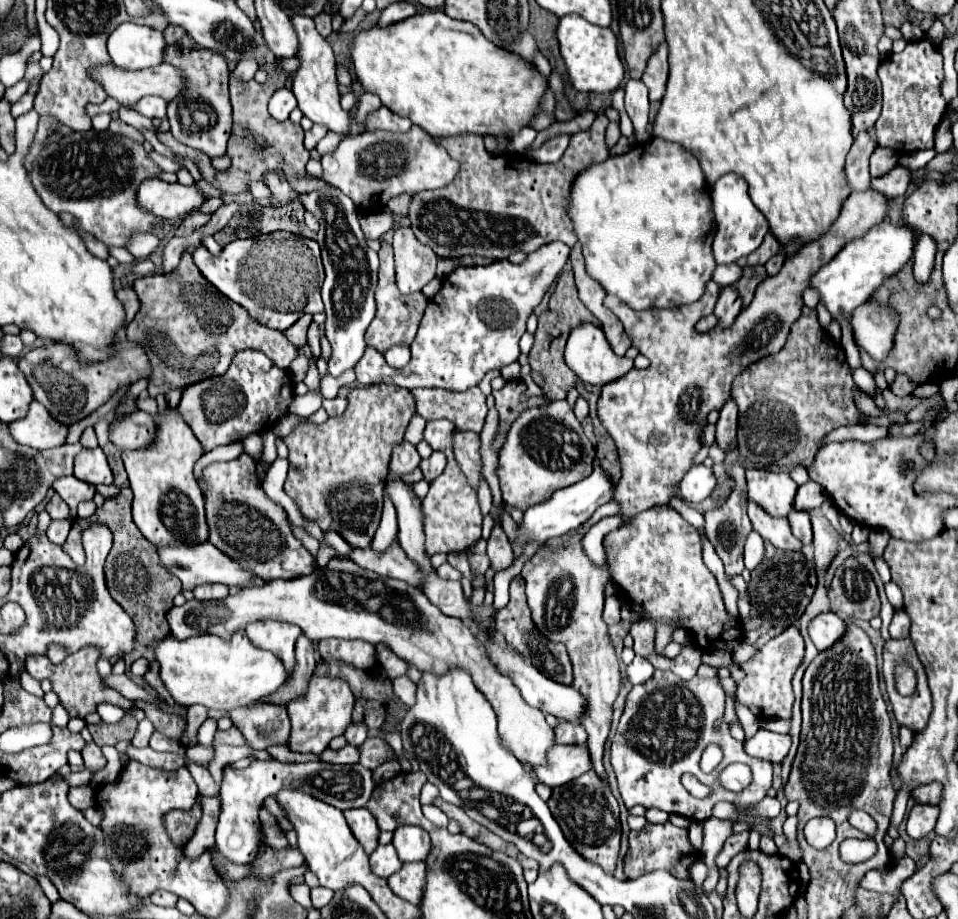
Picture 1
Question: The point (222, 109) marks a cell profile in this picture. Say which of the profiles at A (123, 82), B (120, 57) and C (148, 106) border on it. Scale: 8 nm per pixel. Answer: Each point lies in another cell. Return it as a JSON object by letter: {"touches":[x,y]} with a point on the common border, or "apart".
{"A":{"touches":[184,73]},"B":{"touches":[164,54]},"C":{"touches":[167,117]}}

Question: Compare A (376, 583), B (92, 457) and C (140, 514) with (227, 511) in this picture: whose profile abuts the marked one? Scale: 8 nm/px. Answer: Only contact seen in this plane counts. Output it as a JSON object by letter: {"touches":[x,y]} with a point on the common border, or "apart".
{"A":{"touches":[288,578]},"B":"apart","C":{"touches":[205,517]}}

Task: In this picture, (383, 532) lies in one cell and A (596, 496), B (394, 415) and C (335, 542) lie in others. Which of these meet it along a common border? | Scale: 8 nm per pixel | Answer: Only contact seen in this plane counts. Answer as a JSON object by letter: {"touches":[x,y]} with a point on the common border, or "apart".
{"A":"apart","B":{"touches":[380,517]},"C":"apart"}

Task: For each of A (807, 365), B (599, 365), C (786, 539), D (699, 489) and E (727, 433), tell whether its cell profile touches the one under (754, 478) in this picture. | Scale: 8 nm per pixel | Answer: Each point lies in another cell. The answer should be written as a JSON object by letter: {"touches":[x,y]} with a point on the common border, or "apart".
{"A":{"touches":[767,469]},"B":"apart","C":{"touches":[765,510]},"D":"apart","E":"apart"}

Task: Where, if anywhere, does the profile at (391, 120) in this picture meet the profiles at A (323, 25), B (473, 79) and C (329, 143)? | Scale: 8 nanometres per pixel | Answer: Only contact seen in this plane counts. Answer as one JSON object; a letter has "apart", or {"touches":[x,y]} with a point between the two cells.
{"A":"apart","B":{"touches":[397,114]},"C":"apart"}

